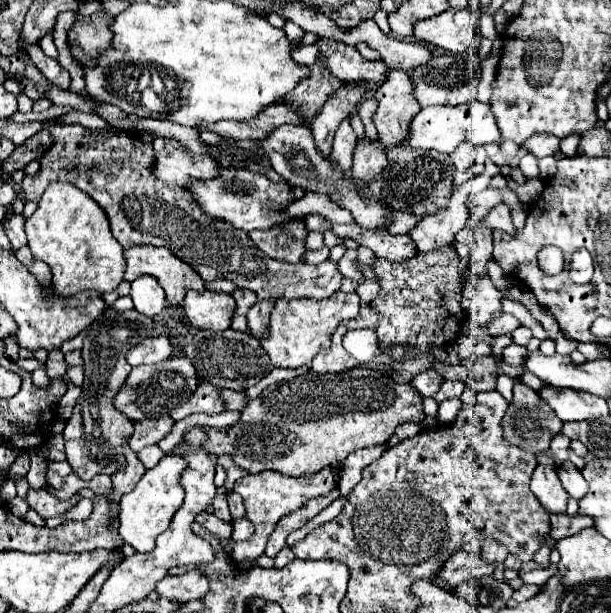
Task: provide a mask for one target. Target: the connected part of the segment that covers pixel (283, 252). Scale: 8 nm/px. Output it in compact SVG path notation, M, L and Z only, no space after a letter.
M288 220L268 230L252 230L252 242L266 254L278 260L300 262L306 254L308 228L302 220Z

